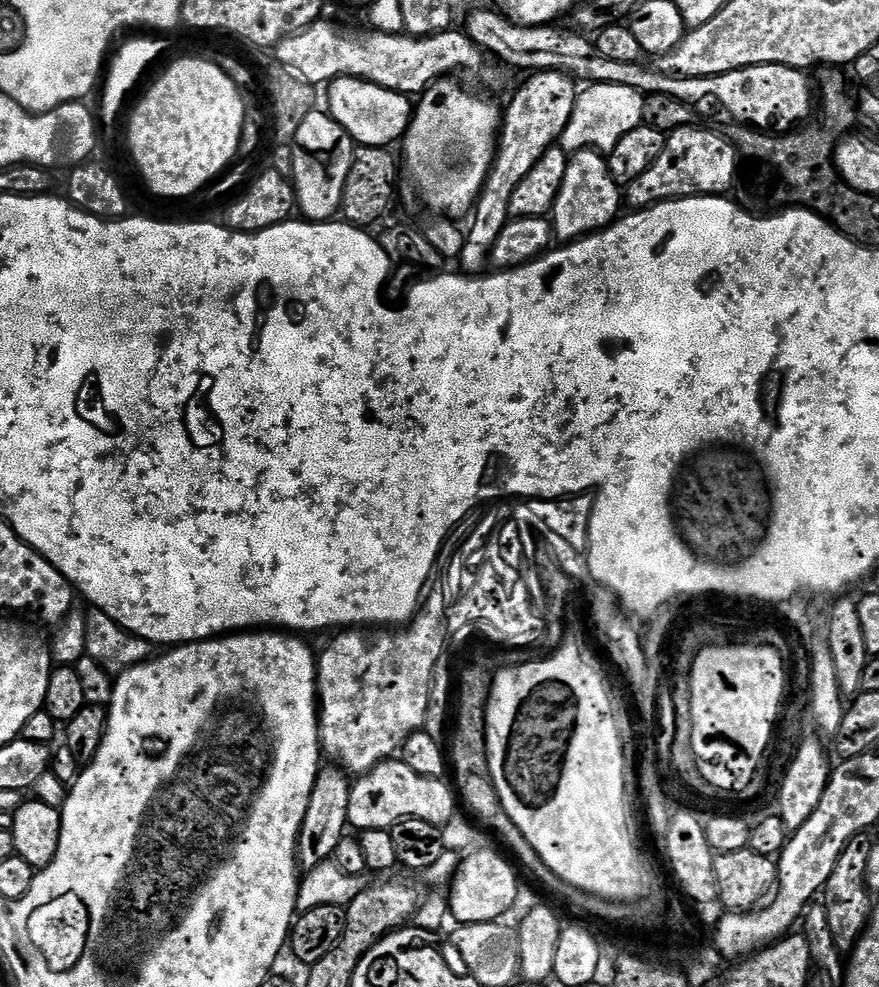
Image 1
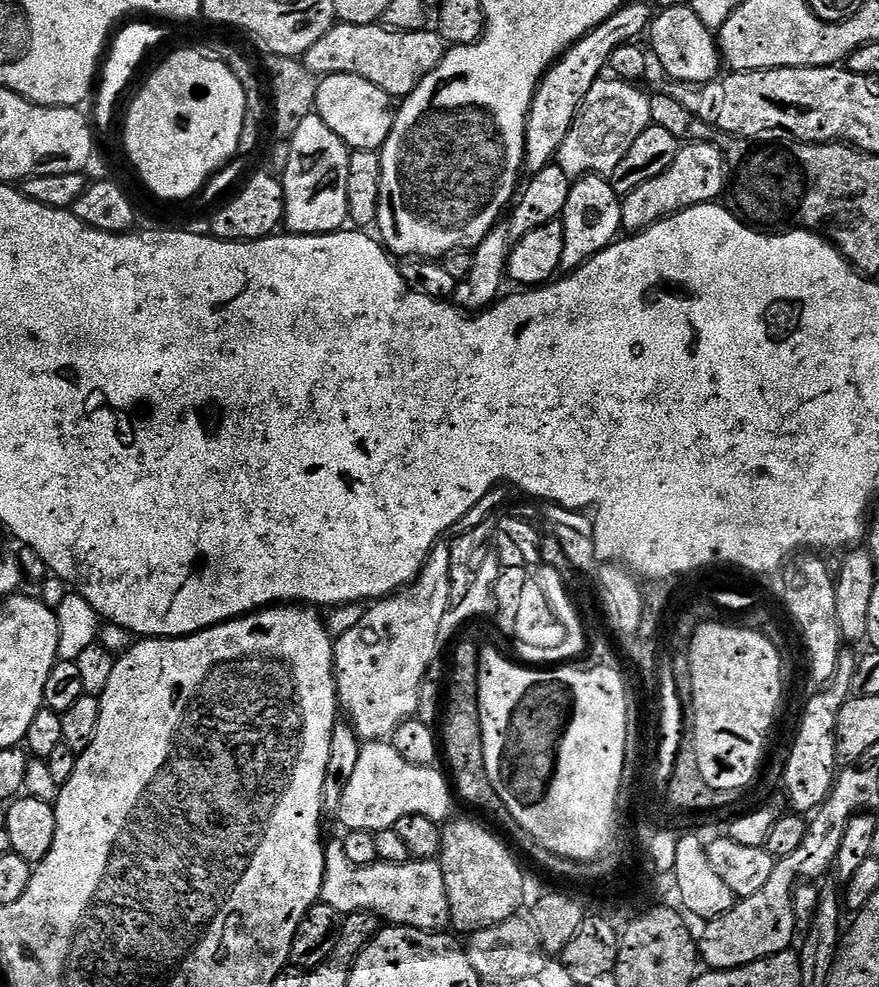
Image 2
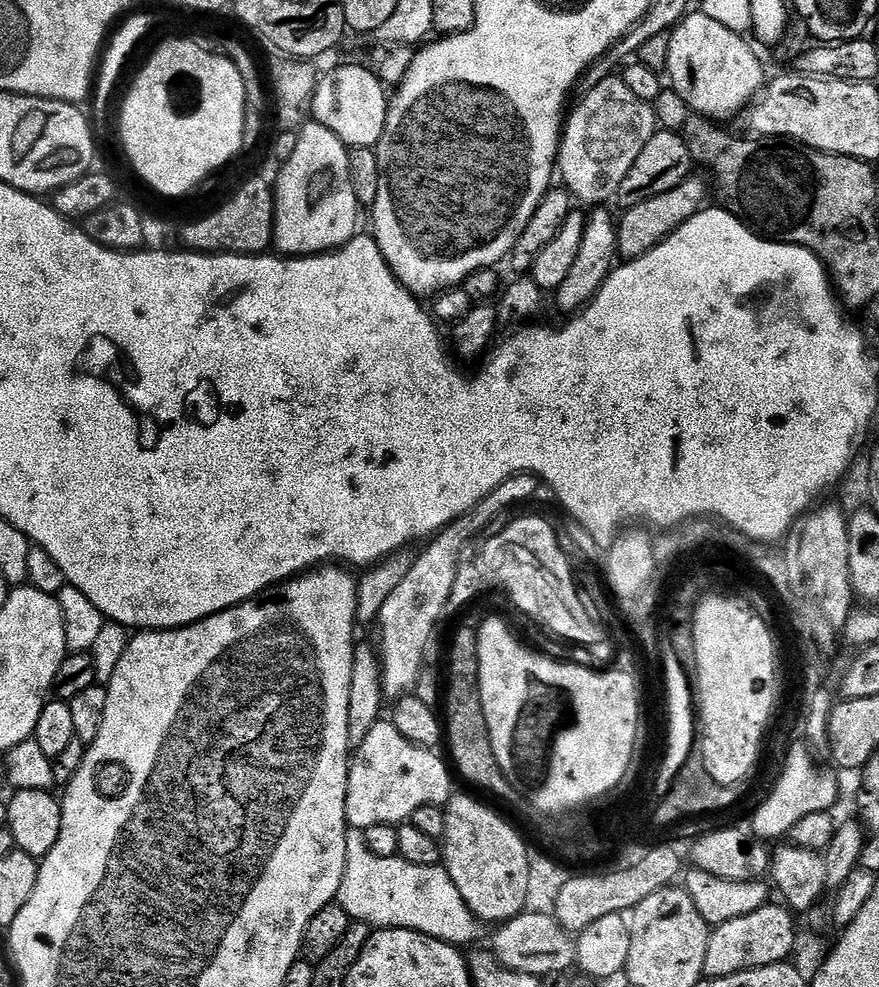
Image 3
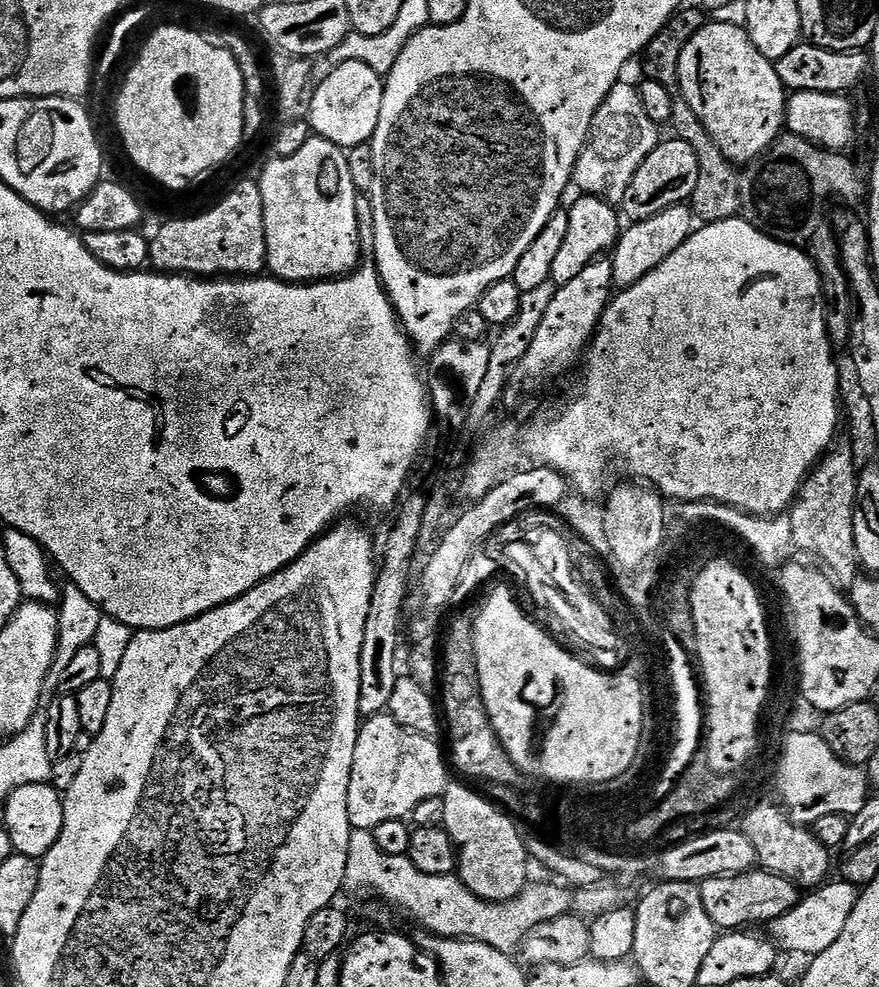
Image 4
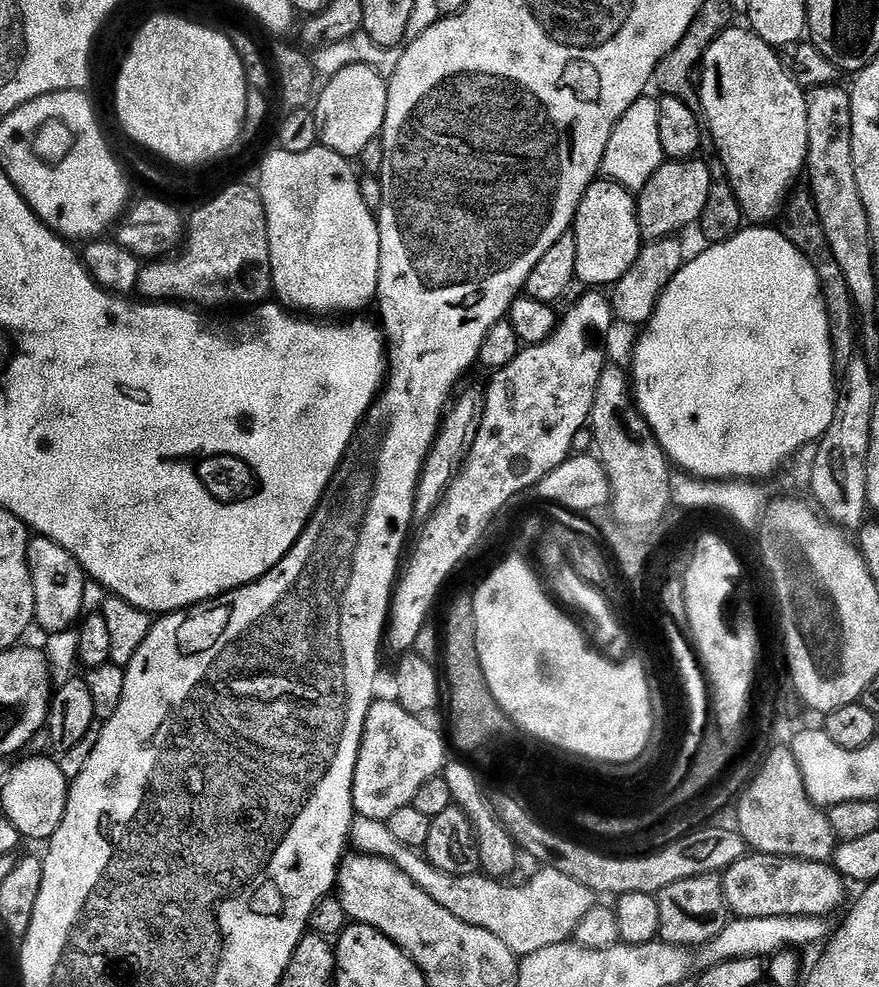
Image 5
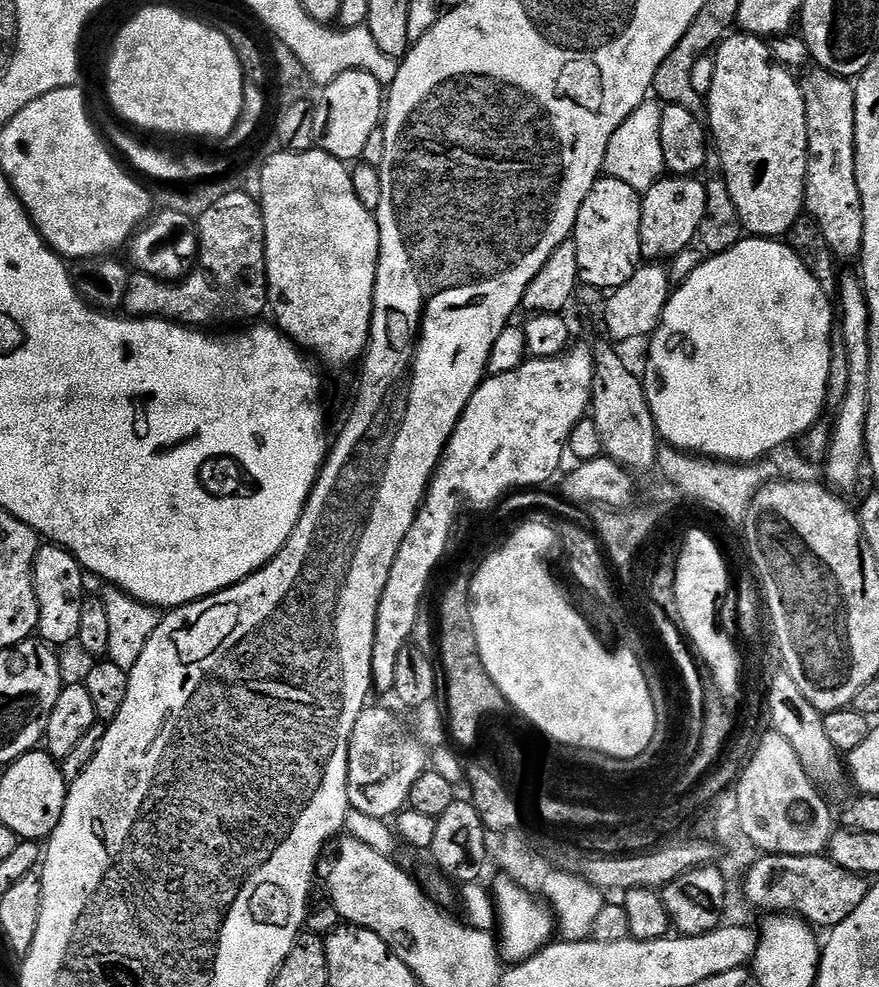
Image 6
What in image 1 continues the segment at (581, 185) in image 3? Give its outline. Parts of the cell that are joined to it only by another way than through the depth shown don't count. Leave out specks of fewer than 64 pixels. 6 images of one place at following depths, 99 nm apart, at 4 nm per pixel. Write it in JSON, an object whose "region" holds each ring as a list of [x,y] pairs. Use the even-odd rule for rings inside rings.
{"region":[[[592,84],[584,89],[577,95],[576,105],[570,114],[570,120],[566,122],[566,128],[558,141],[559,147],[563,148],[565,152],[571,154],[580,152],[583,148],[590,148],[601,154],[607,154],[614,150],[614,146],[626,134],[630,134],[630,130],[634,130],[644,124],[643,104],[646,97],[644,93],[631,89],[630,86],[614,84]]]}

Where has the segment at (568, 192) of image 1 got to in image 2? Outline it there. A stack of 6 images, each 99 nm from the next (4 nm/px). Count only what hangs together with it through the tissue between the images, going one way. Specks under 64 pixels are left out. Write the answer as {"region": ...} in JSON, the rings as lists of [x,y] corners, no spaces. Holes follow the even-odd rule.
{"region":[[[600,174],[579,177],[573,183],[562,213],[564,241],[561,269],[575,270],[594,254],[615,244],[623,229],[621,193],[612,189],[611,179]]]}

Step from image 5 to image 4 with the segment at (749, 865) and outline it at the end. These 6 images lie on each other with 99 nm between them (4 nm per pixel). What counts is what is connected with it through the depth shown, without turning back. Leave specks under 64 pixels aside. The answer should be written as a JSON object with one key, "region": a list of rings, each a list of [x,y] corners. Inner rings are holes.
{"region":[[[763,870],[737,872],[735,876],[715,876],[699,881],[698,887],[706,914],[710,914],[712,923],[720,930],[740,930],[748,925],[756,926],[762,920],[777,920],[802,899],[801,889],[791,880]]]}

